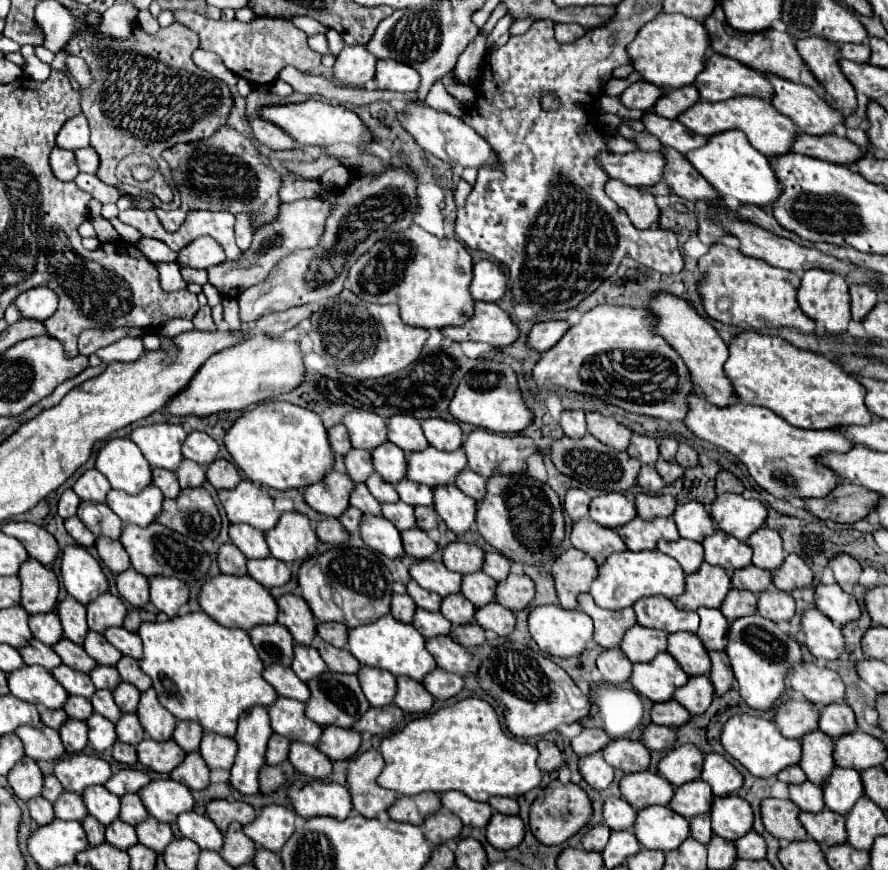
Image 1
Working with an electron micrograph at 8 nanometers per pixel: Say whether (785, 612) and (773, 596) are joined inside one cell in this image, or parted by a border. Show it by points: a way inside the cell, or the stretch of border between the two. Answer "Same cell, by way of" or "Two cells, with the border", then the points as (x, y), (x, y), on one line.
Same cell, by way of (787, 606)

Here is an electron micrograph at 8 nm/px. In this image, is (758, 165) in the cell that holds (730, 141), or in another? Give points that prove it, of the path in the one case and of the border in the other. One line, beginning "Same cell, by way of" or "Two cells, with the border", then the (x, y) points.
Same cell, by way of (736, 135)

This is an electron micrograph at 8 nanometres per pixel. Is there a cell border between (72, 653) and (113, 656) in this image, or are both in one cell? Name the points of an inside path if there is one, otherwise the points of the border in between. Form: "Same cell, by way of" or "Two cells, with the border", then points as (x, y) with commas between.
Two cells, with the border (83, 645), (83, 648), (89, 653), (89, 656), (91, 656), (91, 658), (95, 659), (95, 662), (97, 662), (98, 665)

